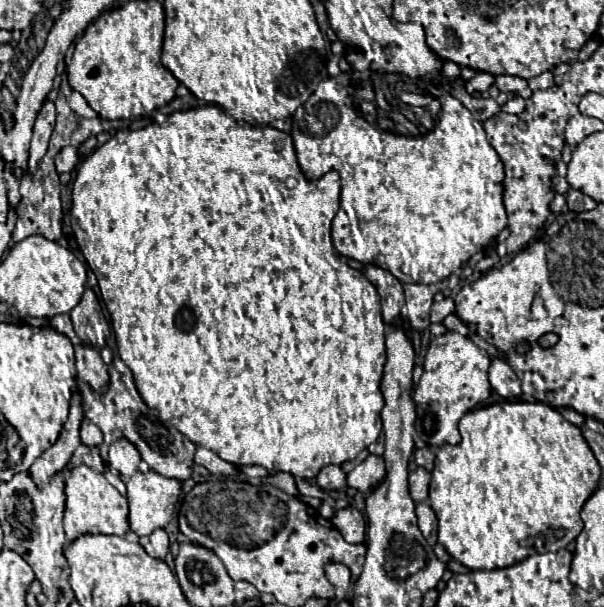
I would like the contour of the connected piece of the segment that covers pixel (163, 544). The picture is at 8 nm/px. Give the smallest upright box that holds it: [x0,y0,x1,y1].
[139,529,169,559]

